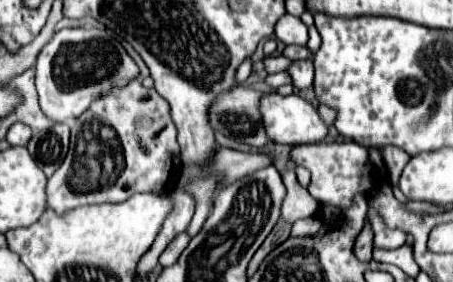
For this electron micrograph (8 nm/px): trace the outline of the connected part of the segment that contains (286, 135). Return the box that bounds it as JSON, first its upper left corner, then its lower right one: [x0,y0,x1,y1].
[261,94,329,146]

